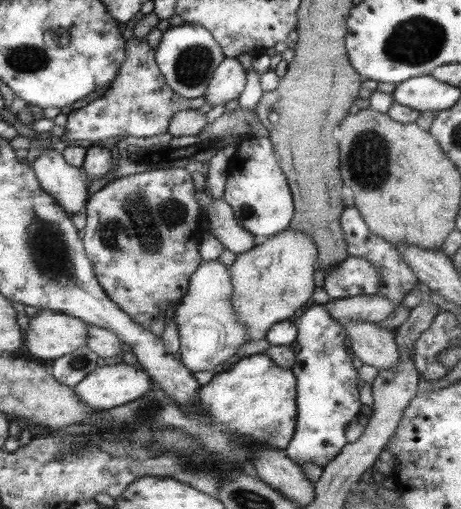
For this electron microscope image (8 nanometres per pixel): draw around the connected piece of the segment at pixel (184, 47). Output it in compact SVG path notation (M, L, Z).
M200 25L170 27L162 32L161 41L155 50L155 60L159 70L171 86L182 98L194 100L203 97L208 84L214 79L215 69L226 59L222 47L208 29Z

